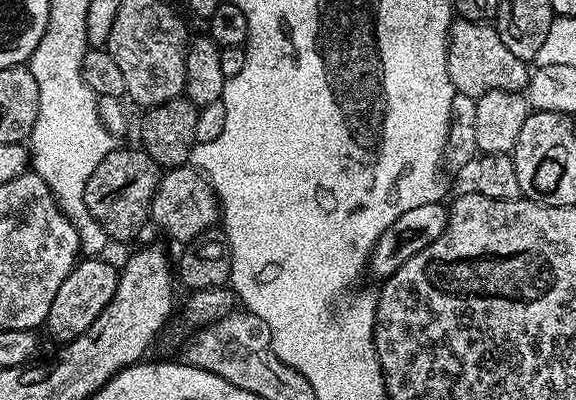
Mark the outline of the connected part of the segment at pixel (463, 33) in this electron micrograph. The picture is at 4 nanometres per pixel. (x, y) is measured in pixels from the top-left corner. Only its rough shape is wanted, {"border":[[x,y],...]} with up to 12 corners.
{"border":[[457,17],[446,72],[458,94],[523,91],[529,67],[495,25]]}

